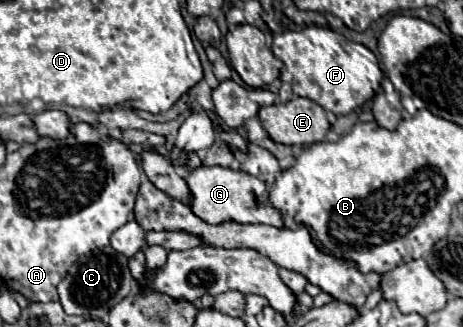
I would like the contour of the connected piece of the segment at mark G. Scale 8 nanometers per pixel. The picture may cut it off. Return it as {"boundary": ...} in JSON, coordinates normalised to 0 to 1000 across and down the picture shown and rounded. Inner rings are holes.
{"boundary":[[[425,511],[408,523],[400,560],[413,590],[413,645],[443,670],[447,682],[482,682],[482,676],[512,676],[512,682],[568,682],[611,694],[607,651],[590,633],[572,633],[555,621],[559,609],[577,602],[577,572],[559,541],[546,541],[529,523],[503,523],[495,511]]]}

